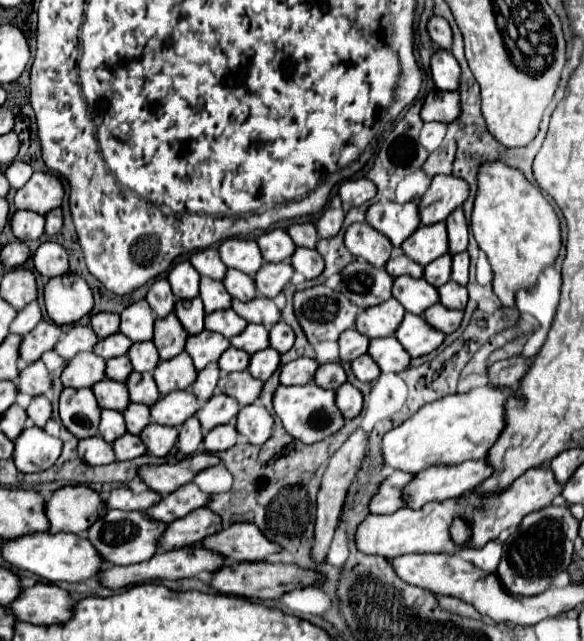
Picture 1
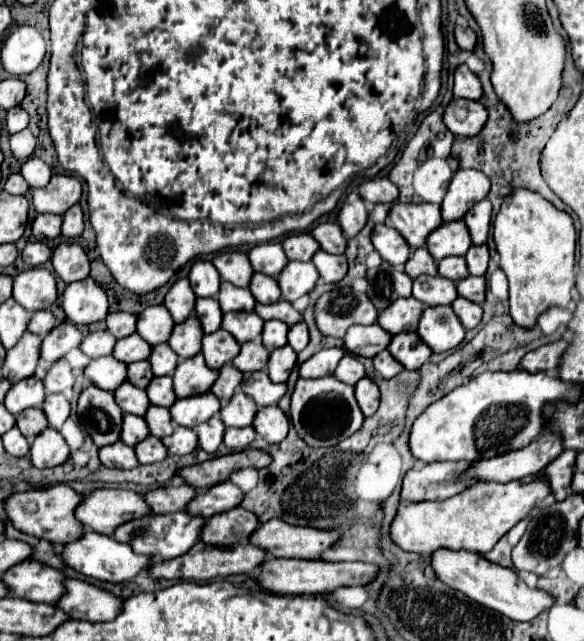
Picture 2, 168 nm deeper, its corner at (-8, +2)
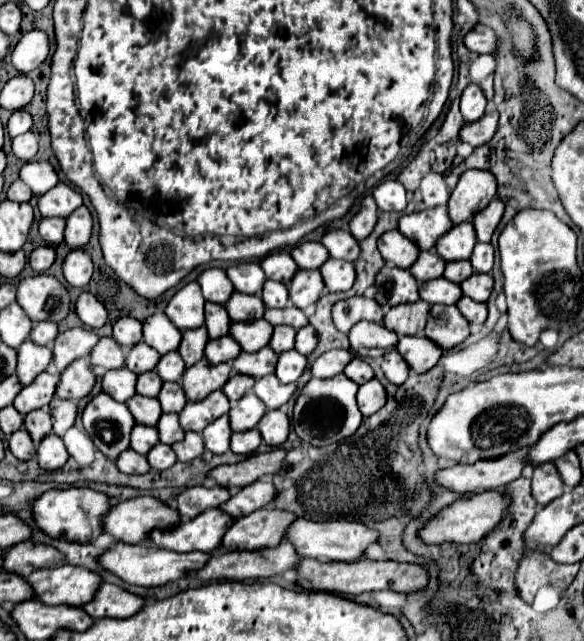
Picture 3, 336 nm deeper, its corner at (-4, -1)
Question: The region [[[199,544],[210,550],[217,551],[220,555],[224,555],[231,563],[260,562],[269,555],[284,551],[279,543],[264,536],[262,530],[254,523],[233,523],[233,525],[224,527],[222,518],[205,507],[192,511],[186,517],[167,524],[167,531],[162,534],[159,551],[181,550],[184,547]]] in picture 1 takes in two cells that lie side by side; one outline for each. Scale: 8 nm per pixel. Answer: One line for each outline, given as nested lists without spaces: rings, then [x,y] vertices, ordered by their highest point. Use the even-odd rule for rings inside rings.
[[[202,507],[190,512],[186,517],[167,524],[167,531],[162,534],[159,551],[181,550],[202,544],[210,535],[222,531],[223,520],[217,513]]]
[[[250,522],[233,523],[233,525],[225,526],[222,531],[216,532],[215,535],[210,535],[210,538],[202,541],[202,546],[210,550],[217,551],[220,555],[224,555],[231,563],[233,562],[260,562],[265,557],[274,553],[283,552],[283,548],[264,536],[264,533],[257,525]]]

